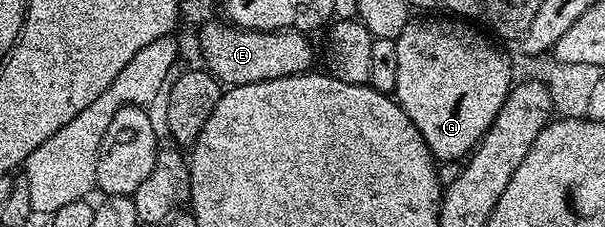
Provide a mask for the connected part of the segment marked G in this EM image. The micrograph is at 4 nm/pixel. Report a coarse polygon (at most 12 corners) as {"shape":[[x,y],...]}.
{"shape":[[412,18],[393,95],[436,160],[474,151],[513,86],[492,40]]}

